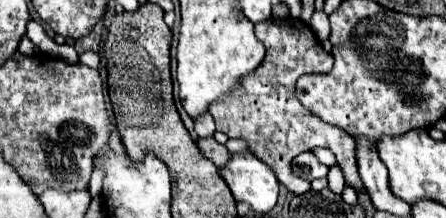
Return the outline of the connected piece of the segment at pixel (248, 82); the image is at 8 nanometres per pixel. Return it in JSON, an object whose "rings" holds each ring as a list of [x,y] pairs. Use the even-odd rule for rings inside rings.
{"rings":[[[269,19],[265,23],[255,25],[257,39],[265,45],[267,55],[253,71],[253,75],[241,81],[241,87],[233,91],[233,95],[225,95],[225,99],[217,99],[209,113],[217,123],[217,131],[223,131],[227,137],[245,139],[249,143],[251,153],[259,157],[265,165],[271,167],[281,185],[285,185],[291,193],[304,194],[311,190],[311,184],[291,171],[291,161],[303,153],[313,151],[317,147],[327,147],[335,153],[337,165],[343,169],[345,182],[351,183],[357,191],[361,191],[361,177],[357,171],[355,159],[355,141],[329,123],[323,123],[313,113],[309,113],[299,99],[295,97],[295,83],[305,73],[329,73],[333,67],[333,57],[327,53],[311,27],[299,19]]]}

